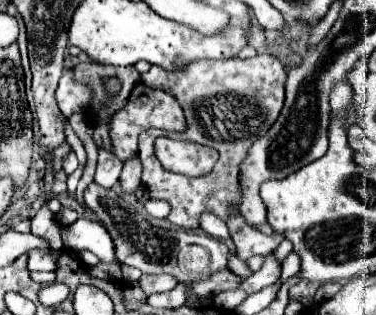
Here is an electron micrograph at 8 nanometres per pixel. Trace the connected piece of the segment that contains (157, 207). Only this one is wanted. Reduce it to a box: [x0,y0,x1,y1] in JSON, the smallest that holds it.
[145,201,169,217]

